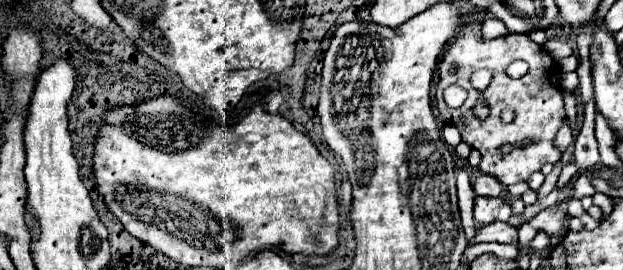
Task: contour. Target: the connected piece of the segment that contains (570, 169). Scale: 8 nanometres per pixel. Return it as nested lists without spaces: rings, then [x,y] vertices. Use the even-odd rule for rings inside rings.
[[[568,162],[564,168],[562,168],[562,172],[560,172],[560,176],[558,176],[558,184],[556,184],[556,188],[564,188],[572,178],[574,178],[574,174],[576,174],[576,164],[574,162]]]

